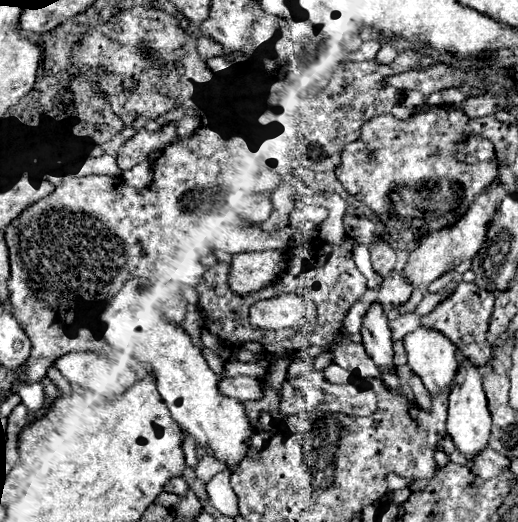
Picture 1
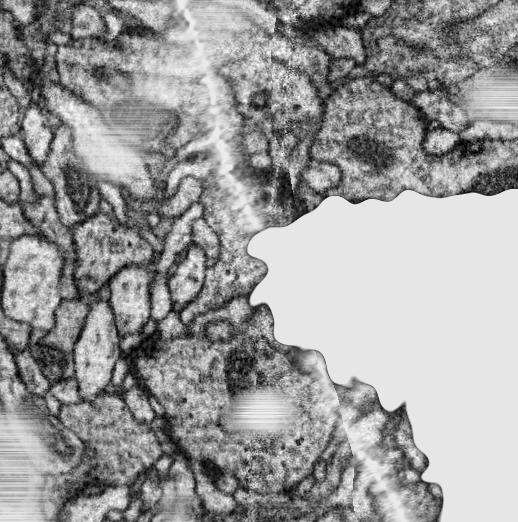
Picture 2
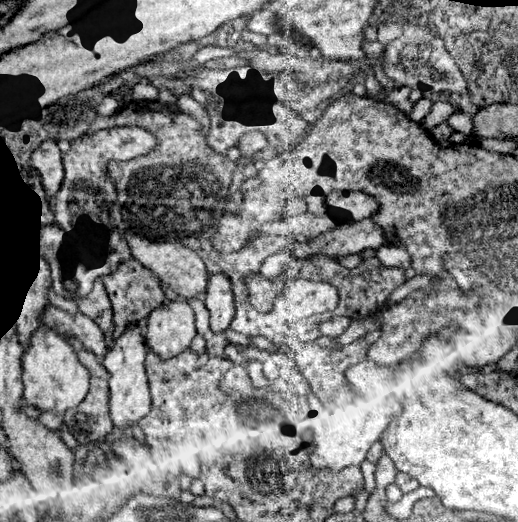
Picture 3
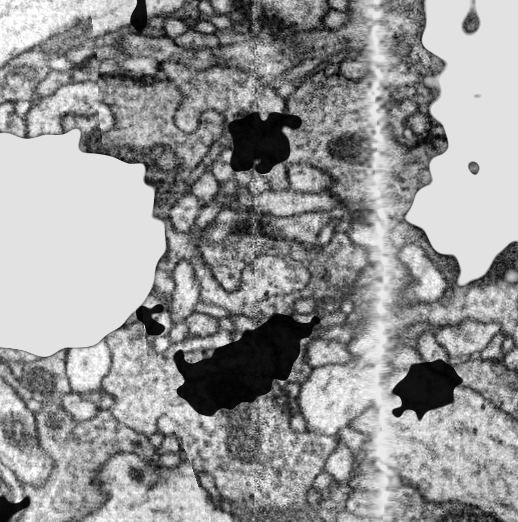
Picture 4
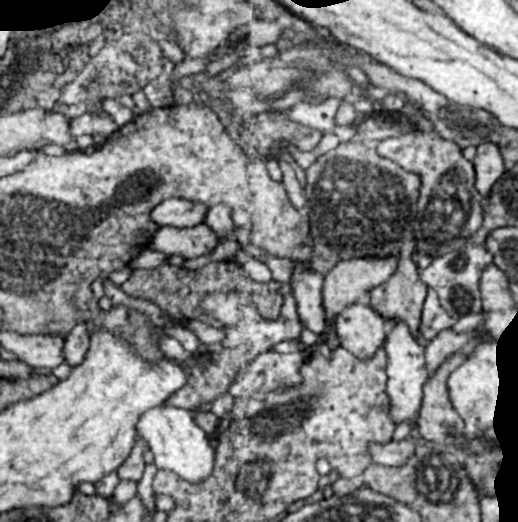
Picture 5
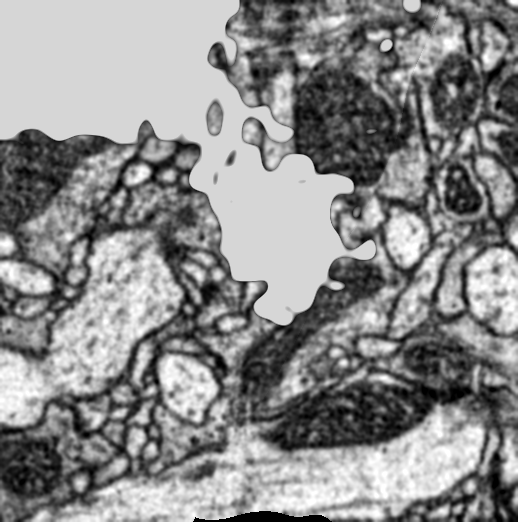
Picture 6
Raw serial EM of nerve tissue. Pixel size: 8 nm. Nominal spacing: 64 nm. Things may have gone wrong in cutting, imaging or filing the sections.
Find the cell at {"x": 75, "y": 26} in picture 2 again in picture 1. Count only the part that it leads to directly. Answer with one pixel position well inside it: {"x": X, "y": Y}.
{"x": 484, "y": 105}

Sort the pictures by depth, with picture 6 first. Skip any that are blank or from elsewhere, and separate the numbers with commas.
6, 5, 3, 4, 1, 2

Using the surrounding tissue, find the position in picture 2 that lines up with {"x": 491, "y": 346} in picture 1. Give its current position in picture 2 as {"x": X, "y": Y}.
{"x": 77, "y": 266}

